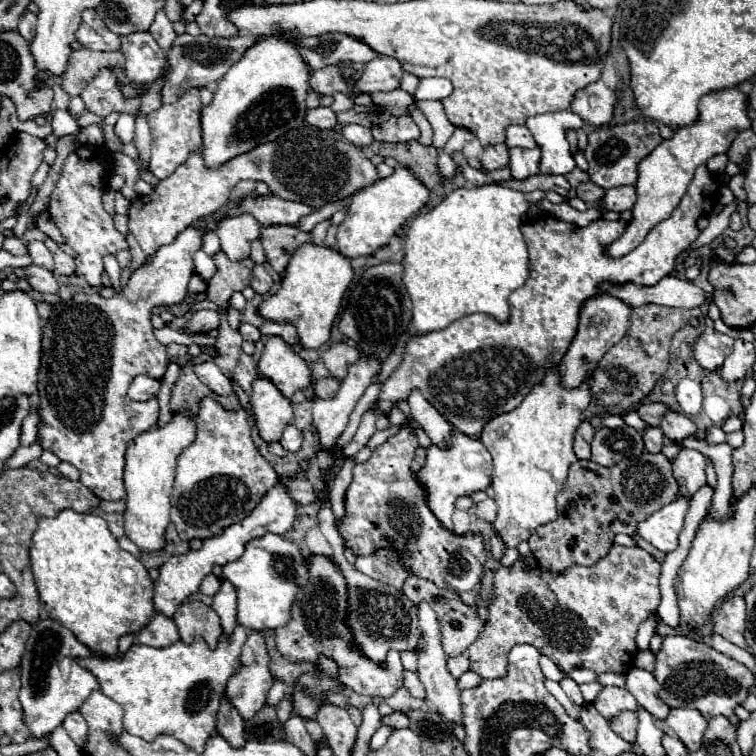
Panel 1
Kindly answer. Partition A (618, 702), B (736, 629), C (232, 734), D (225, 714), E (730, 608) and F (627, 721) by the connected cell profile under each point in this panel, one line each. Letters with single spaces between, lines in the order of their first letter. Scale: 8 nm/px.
A
B E
C D
F

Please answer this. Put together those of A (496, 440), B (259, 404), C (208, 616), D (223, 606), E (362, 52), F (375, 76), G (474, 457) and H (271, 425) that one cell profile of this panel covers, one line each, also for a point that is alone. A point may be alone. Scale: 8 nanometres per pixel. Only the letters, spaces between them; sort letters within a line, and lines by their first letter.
A
B H
C
D
E
F
G

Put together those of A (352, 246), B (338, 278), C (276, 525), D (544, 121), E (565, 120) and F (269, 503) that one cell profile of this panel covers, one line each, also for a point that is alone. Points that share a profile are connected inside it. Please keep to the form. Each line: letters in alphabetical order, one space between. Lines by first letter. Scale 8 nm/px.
A
B
C F
D E

